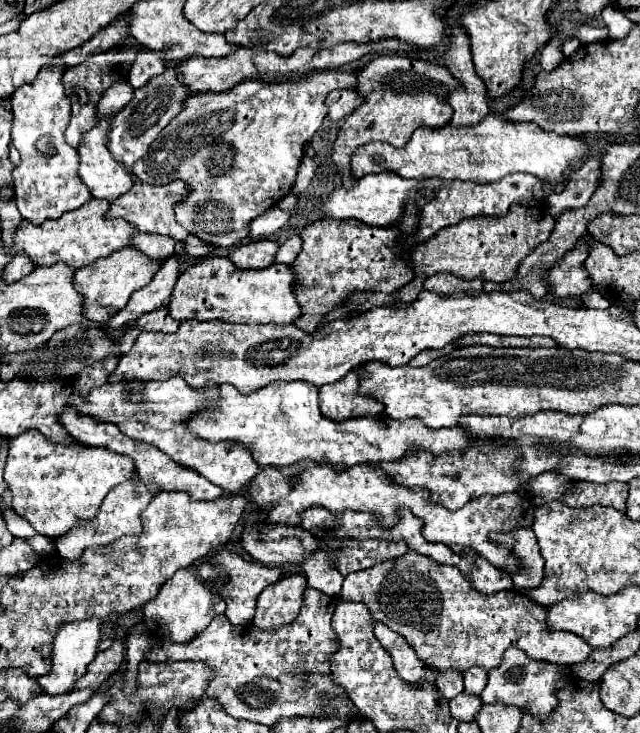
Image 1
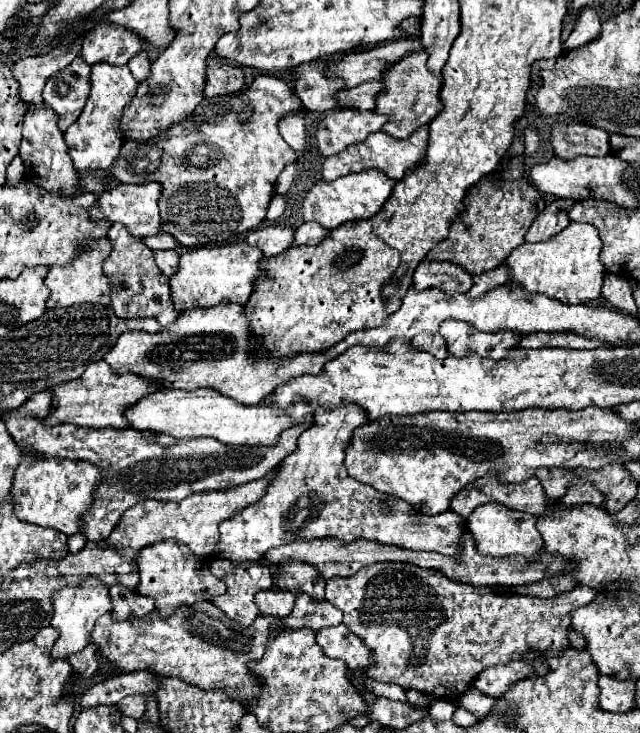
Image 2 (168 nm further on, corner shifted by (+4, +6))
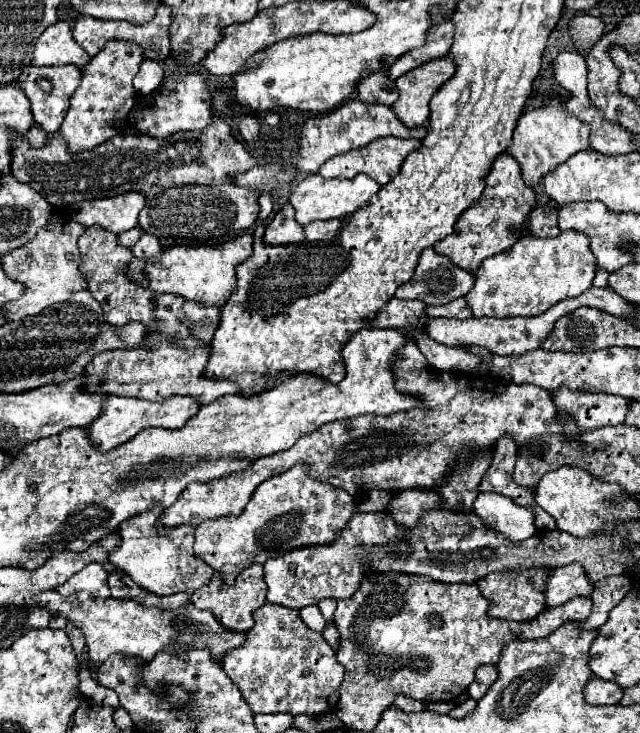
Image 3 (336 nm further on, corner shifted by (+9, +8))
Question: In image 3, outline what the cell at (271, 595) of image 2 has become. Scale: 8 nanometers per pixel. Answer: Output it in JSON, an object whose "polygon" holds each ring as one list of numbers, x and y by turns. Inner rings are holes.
{"polygon":[[309,605,299,611,304,623,314,631,322,633,324,628,328,625,328,621,324,619,317,605]]}

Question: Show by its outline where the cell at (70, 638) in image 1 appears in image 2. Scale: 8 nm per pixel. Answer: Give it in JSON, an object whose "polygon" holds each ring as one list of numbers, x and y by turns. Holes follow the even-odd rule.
{"polygon":[[89,579,79,587,65,587,53,595,53,611,55,615,51,619,51,625,59,631,59,639,51,649,51,657,67,659,71,653,81,651,89,643,95,621,109,611,109,587,97,583,97,579]]}

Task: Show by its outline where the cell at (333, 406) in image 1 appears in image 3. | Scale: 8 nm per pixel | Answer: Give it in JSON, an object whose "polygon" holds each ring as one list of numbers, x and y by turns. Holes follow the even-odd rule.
{"polygon":[[296,465,290,471,264,481,254,491,242,515,210,519,196,527,194,553,208,563,226,585,234,585,236,577,252,563,264,565,268,559,280,557,292,549,328,545,356,513,356,505,356,497,314,481,302,465]]}

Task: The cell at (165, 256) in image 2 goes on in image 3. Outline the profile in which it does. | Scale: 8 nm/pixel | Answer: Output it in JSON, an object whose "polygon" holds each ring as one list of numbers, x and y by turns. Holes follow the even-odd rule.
{"polygon":[[142,233,142,237,130,247,130,251,134,253,134,257,138,259,150,259,150,257,156,257,162,253,162,247,160,247,160,241,156,239,156,235,152,233]]}

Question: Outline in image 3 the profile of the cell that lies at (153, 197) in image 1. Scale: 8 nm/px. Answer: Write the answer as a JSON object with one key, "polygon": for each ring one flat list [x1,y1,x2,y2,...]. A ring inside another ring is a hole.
{"polygon":[[124,193,120,197,106,197,106,199,92,199,82,201,74,207,72,219,82,223,84,227,98,225,112,233,122,233,138,225,136,217,144,207,142,193]]}

